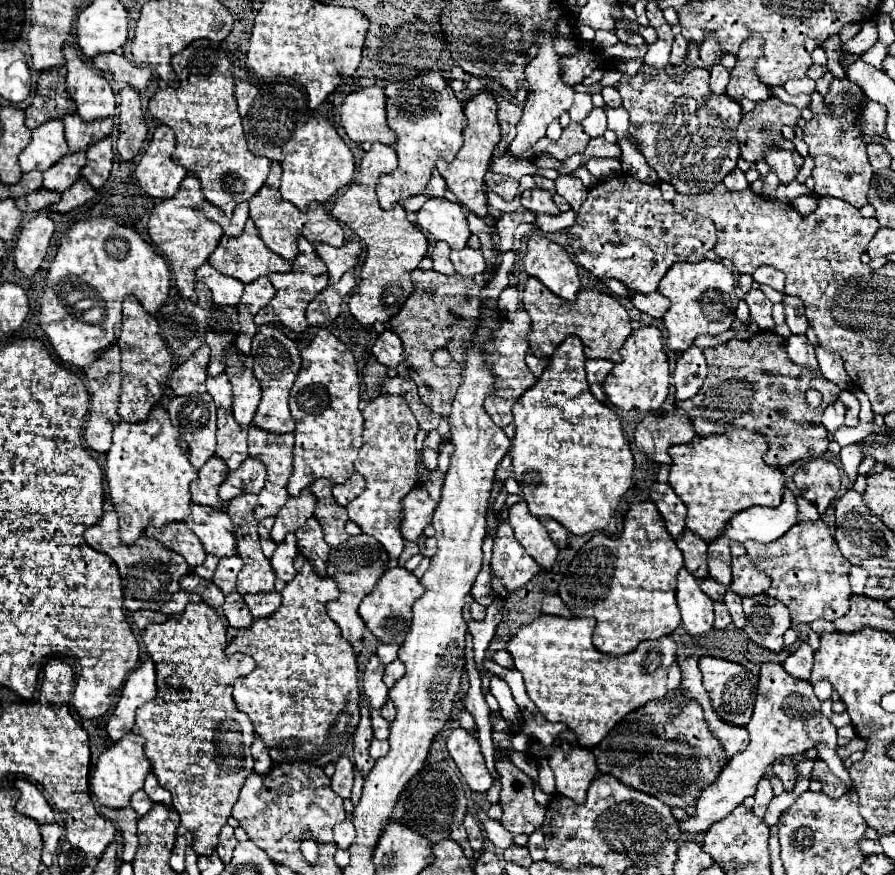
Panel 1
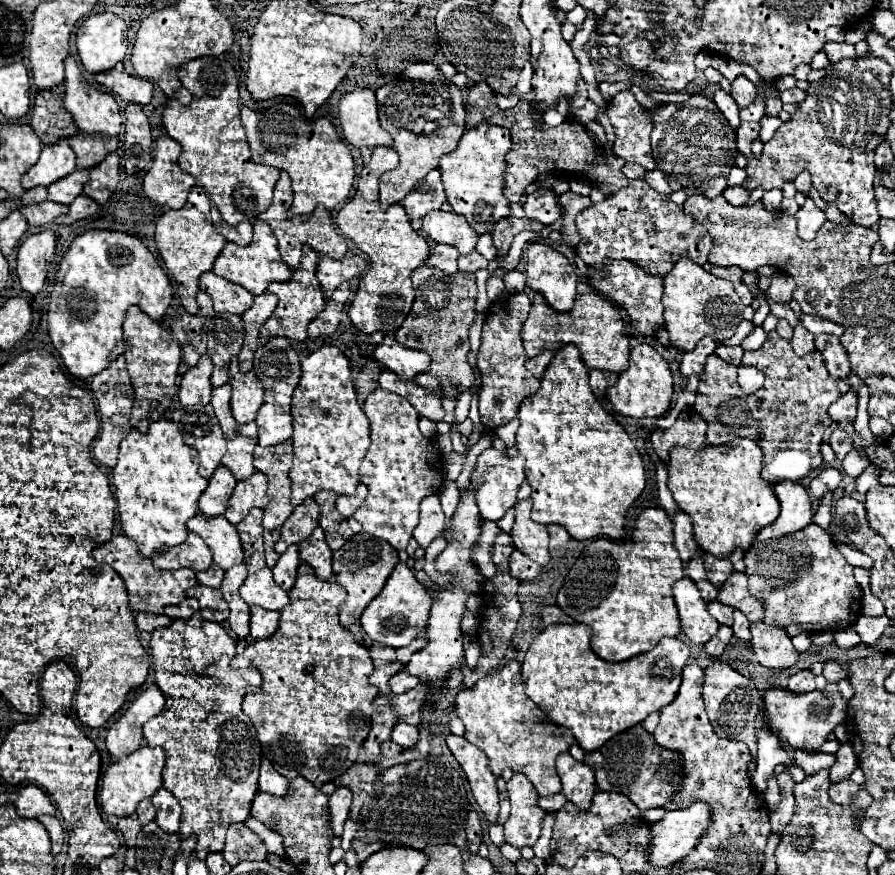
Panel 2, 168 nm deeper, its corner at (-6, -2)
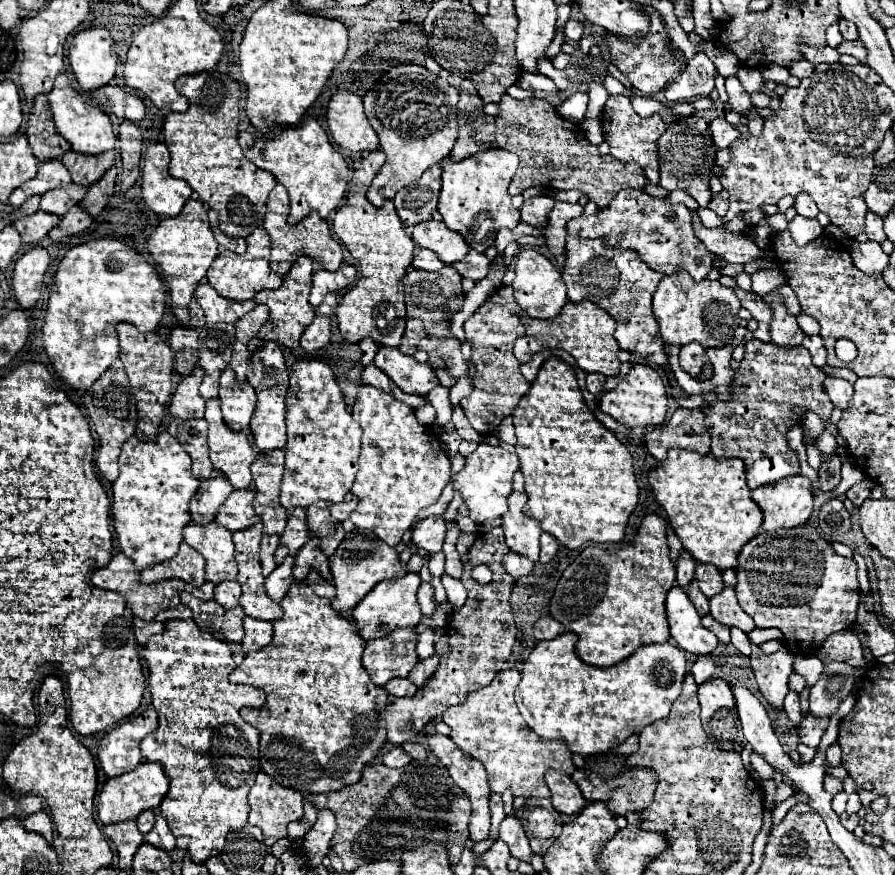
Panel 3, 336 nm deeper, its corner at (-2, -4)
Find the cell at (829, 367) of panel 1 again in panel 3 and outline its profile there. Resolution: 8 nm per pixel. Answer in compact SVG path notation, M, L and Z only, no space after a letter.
M811 335L811 337L807 337L807 339L803 341L803 347L809 349L809 353L811 353L811 357L813 357L813 363L815 363L817 367L825 367L825 365L827 365L827 349L825 349L825 345L823 345L821 335Z

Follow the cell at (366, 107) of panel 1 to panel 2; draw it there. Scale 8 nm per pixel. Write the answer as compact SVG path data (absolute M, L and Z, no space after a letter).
M371 89L345 93L339 101L339 121L345 141L353 147L393 147L393 141L377 119L377 99Z

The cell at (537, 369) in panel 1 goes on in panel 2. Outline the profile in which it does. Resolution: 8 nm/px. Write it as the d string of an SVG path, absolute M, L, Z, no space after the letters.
M553 351L539 353L537 357L527 359L527 361L525 361L525 367L527 367L527 369L529 369L537 379L541 379L543 373L545 373L545 369L547 369L547 365L549 365L549 361L551 361L551 357L553 357Z

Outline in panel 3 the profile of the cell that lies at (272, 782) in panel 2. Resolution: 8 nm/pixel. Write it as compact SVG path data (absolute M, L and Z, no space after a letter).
M259 771L255 785L249 791L249 825L255 825L263 831L263 843L273 845L281 837L287 837L287 825L291 821L297 821L303 817L303 793L293 791L289 787L281 787L277 781L273 781L267 773Z

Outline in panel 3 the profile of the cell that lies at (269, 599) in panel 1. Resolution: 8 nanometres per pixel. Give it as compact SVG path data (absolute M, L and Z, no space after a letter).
M245 617L243 627L245 627L245 637L243 637L241 643L243 643L245 653L259 651L261 647L265 647L271 641L271 635L273 635L273 625L271 623L257 621L253 617Z

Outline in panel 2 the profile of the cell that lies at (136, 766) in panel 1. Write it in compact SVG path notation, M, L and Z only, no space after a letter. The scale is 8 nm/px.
M141 747L137 749L137 753L131 753L129 757L111 763L103 775L103 789L99 795L103 813L115 817L127 817L135 813L139 801L153 797L163 787L163 777L161 777L163 767L165 767L165 753L161 749L151 749L151 747Z

